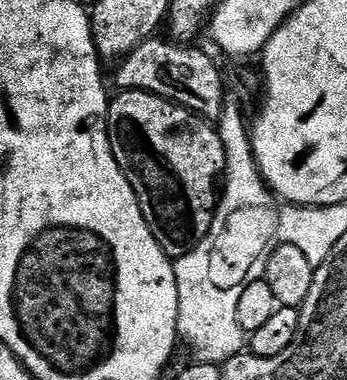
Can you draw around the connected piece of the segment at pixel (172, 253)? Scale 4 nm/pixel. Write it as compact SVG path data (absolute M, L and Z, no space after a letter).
M124 90L115 93L108 102L106 132L110 136L112 156L116 156L116 164L120 164L120 172L132 184L132 192L136 192L136 200L140 204L140 212L144 212L144 220L156 236L156 244L172 260L191 254L204 236L208 236L208 228L212 228L214 211L220 197L220 183L226 172L226 153L217 129L207 119L186 110L176 103L149 94L143 90Z

